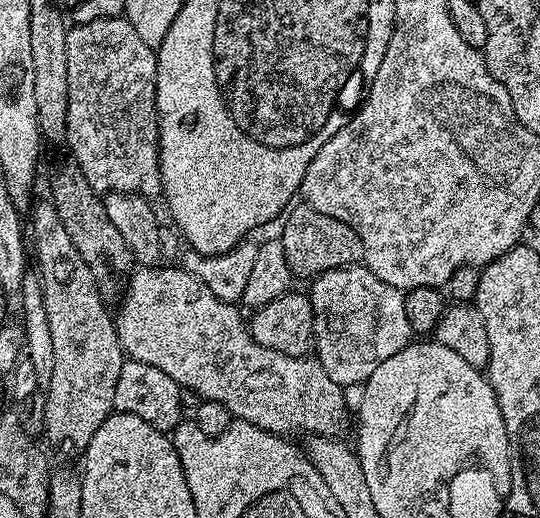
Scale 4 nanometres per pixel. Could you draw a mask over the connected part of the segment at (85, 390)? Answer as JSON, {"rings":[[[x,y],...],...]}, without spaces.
{"rings":[[[50,201],[38,203],[30,208],[31,220],[26,220],[25,235],[29,240],[33,267],[35,263],[34,270],[43,294],[45,317],[49,321],[49,337],[53,341],[53,377],[49,381],[49,389],[45,393],[47,403],[43,407],[45,439],[48,444],[52,444],[54,439],[87,439],[87,435],[93,437],[93,433],[97,433],[107,416],[112,414],[113,389],[117,389],[117,377],[123,368],[125,354],[115,331],[112,312],[107,312],[107,307],[99,296],[96,276],[85,265],[81,253],[77,253],[73,241],[69,241],[69,233],[65,233],[65,225],[61,225],[55,204]]]}

